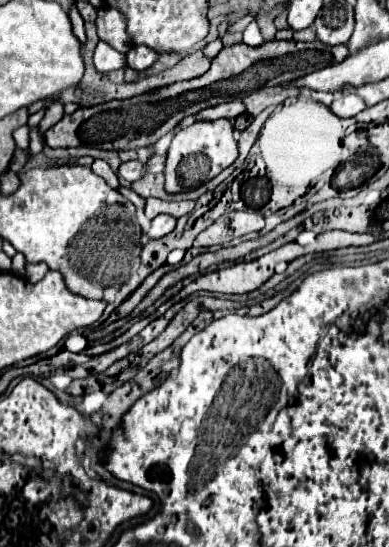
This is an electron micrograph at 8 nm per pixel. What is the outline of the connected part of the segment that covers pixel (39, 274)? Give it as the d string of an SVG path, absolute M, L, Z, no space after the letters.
M27 262L25 264L25 278L29 280L29 282L39 282L45 274L47 274L47 264L43 264L43 262L39 262L39 264L31 264L31 262Z

